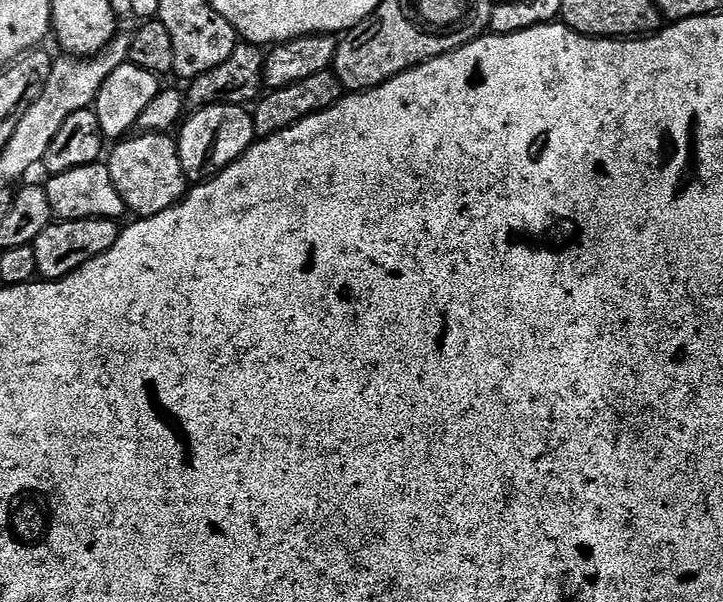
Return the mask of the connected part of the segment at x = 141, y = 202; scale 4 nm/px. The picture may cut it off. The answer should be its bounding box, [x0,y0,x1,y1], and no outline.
[106,134,190,217]

